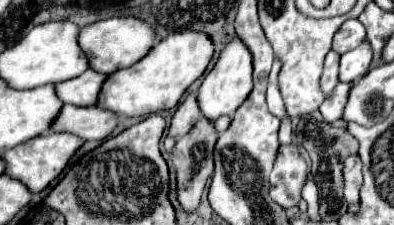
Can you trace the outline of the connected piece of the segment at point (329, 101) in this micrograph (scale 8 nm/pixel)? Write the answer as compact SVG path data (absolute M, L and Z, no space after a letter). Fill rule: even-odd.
M338 82L334 92L324 100L324 104L320 106L320 112L322 112L326 122L334 122L334 120L338 120L342 116L344 104L348 100L348 92L350 92L352 84L354 82Z

